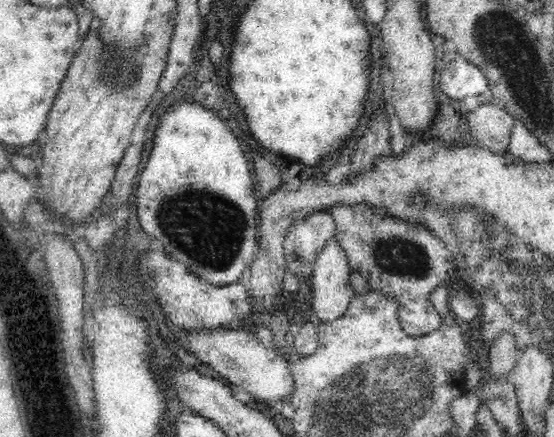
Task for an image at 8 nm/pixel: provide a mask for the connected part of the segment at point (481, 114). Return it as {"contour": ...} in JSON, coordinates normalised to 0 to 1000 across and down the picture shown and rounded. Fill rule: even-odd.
{"contour":[[[877,231],[847,259],[843,277],[850,309],[865,336],[895,352],[917,348],[922,295],[928,288],[926,263]]]}

